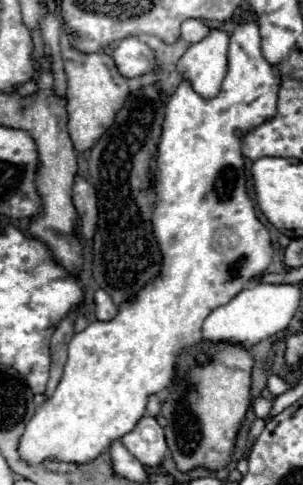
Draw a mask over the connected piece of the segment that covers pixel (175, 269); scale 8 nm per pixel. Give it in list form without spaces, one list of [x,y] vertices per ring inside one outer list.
[[[246,20],[240,22],[232,36],[230,36],[230,50],[228,50],[228,72],[226,78],[222,80],[222,88],[218,92],[218,96],[214,98],[204,98],[198,92],[194,92],[190,80],[182,78],[176,92],[168,98],[166,104],[166,118],[162,124],[162,136],[160,136],[160,144],[158,144],[158,178],[156,178],[156,192],[158,192],[158,208],[154,208],[154,236],[162,248],[164,260],[162,260],[162,272],[158,276],[158,280],[154,280],[154,284],[150,284],[150,288],[144,288],[134,302],[126,302],[118,308],[118,316],[110,322],[92,322],[86,326],[86,330],[74,334],[74,338],[68,344],[68,362],[64,366],[64,374],[60,384],[56,386],[54,394],[36,408],[34,416],[30,418],[30,422],[26,424],[26,430],[20,438],[18,444],[18,454],[20,460],[24,460],[28,466],[42,466],[44,462],[52,460],[52,462],[72,462],[72,464],[90,464],[92,460],[96,460],[100,454],[104,454],[110,444],[114,440],[120,440],[124,434],[132,432],[138,424],[138,420],[144,416],[146,412],[146,404],[148,398],[152,394],[160,394],[164,388],[170,386],[172,376],[174,376],[174,364],[176,364],[176,352],[196,344],[202,338],[202,324],[204,320],[210,316],[212,310],[216,310],[222,304],[228,304],[238,292],[242,292],[254,278],[262,276],[264,270],[268,268],[270,260],[272,260],[272,242],[270,242],[270,234],[266,230],[266,226],[256,218],[254,206],[248,198],[246,192],[246,178],[244,178],[244,156],[240,154],[240,136],[250,132],[250,128],[262,124],[262,120],[270,120],[270,116],[274,116],[274,104],[276,104],[276,96],[278,96],[278,72],[274,72],[274,66],[270,66],[266,62],[266,58],[262,56],[262,38],[260,38],[260,26],[254,20]]]

